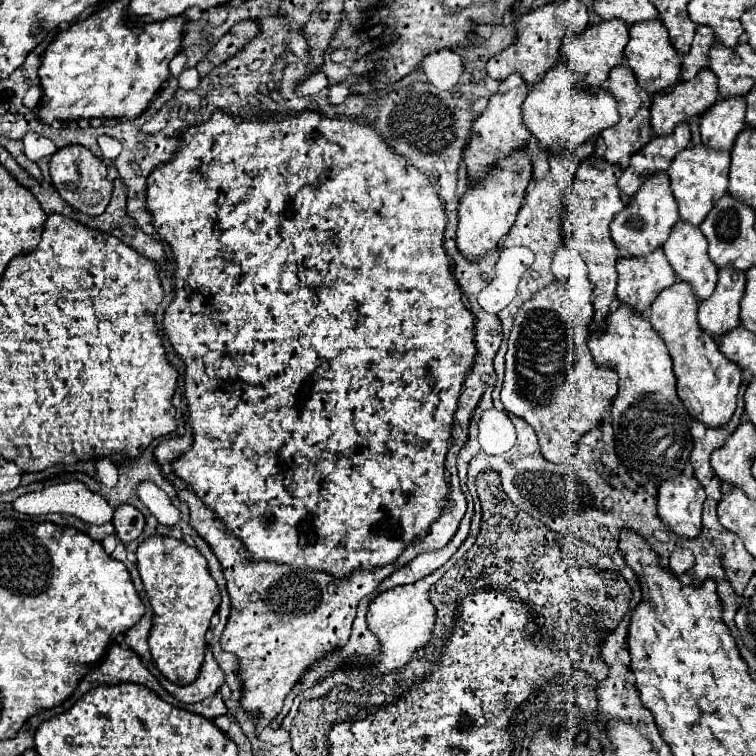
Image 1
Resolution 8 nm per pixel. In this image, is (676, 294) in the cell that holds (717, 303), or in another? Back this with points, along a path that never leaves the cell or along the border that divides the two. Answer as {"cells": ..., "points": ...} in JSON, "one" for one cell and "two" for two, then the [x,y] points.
{"cells":"two","points":[[700,302],[698,308],[699,327],[703,331],[705,331],[705,333],[708,333],[708,336],[711,336],[712,338],[716,338],[718,340]]}

